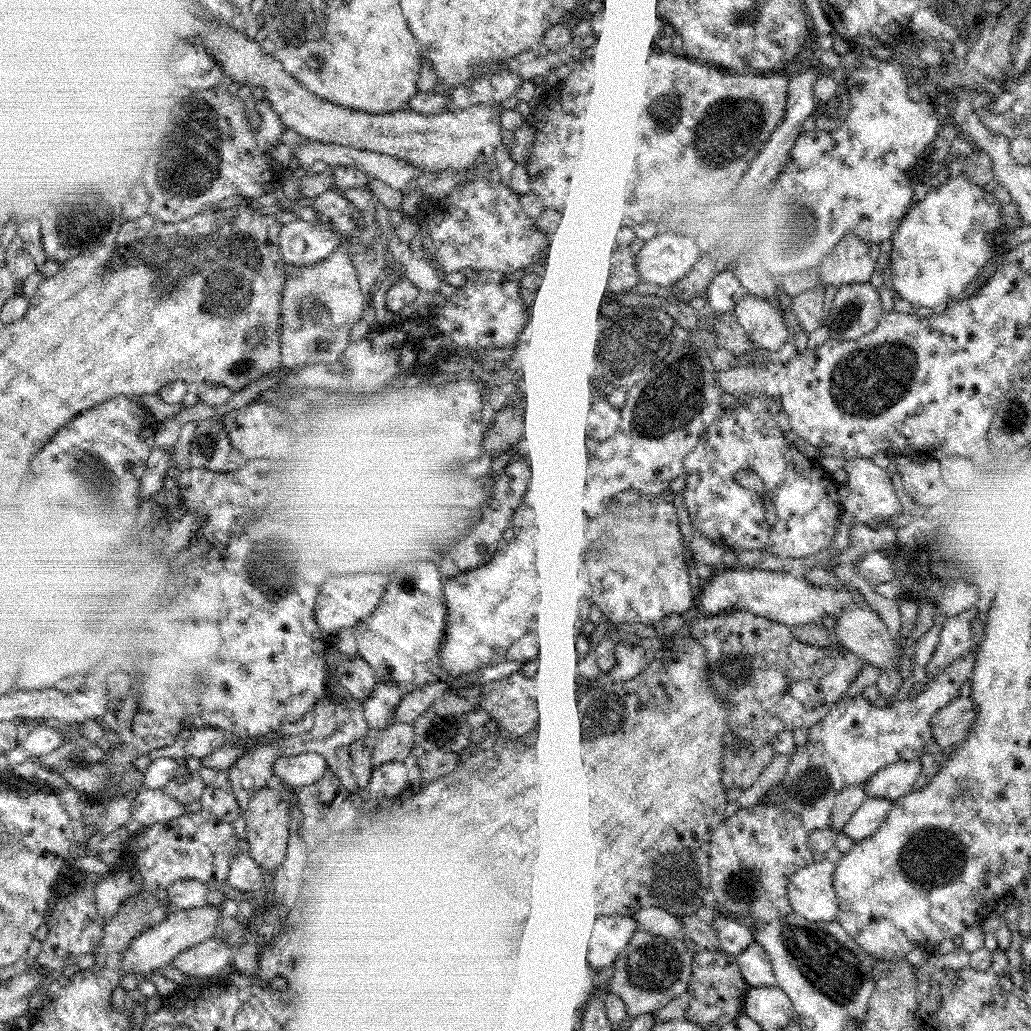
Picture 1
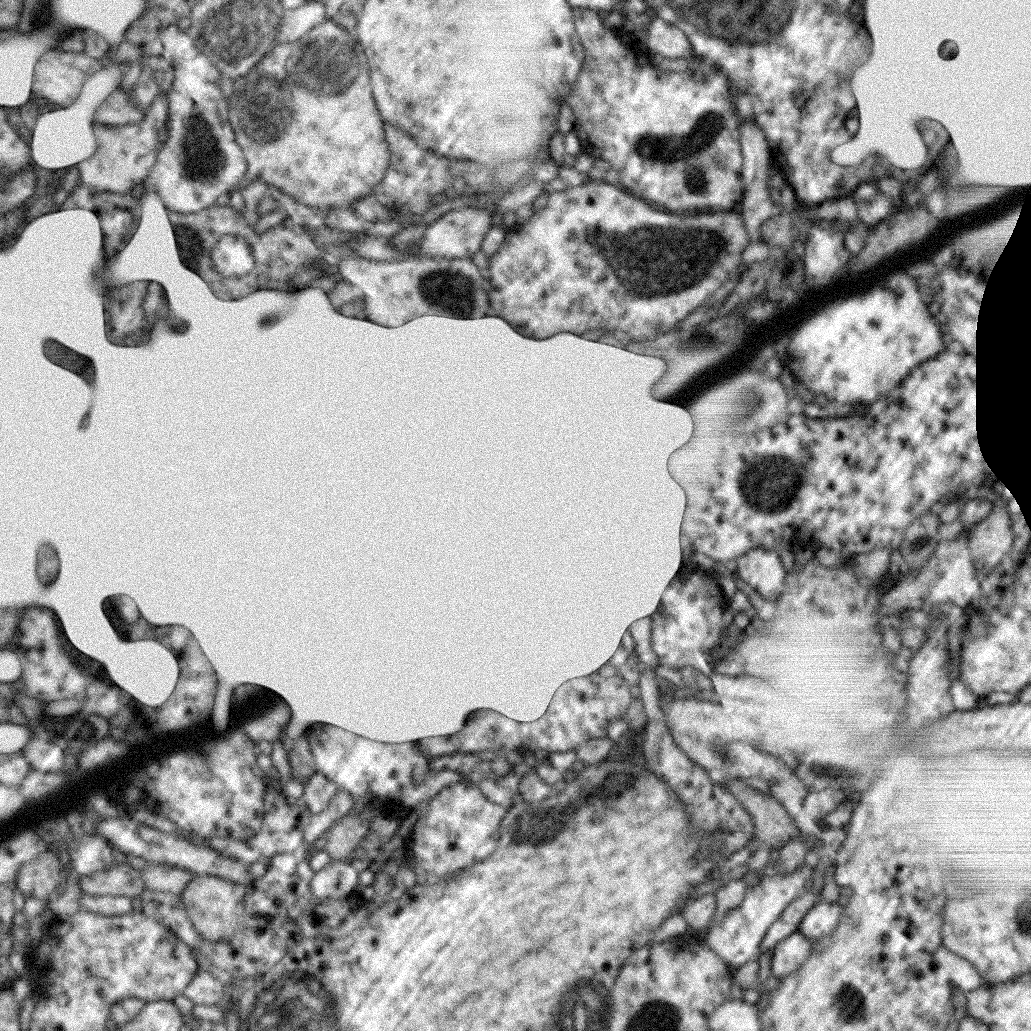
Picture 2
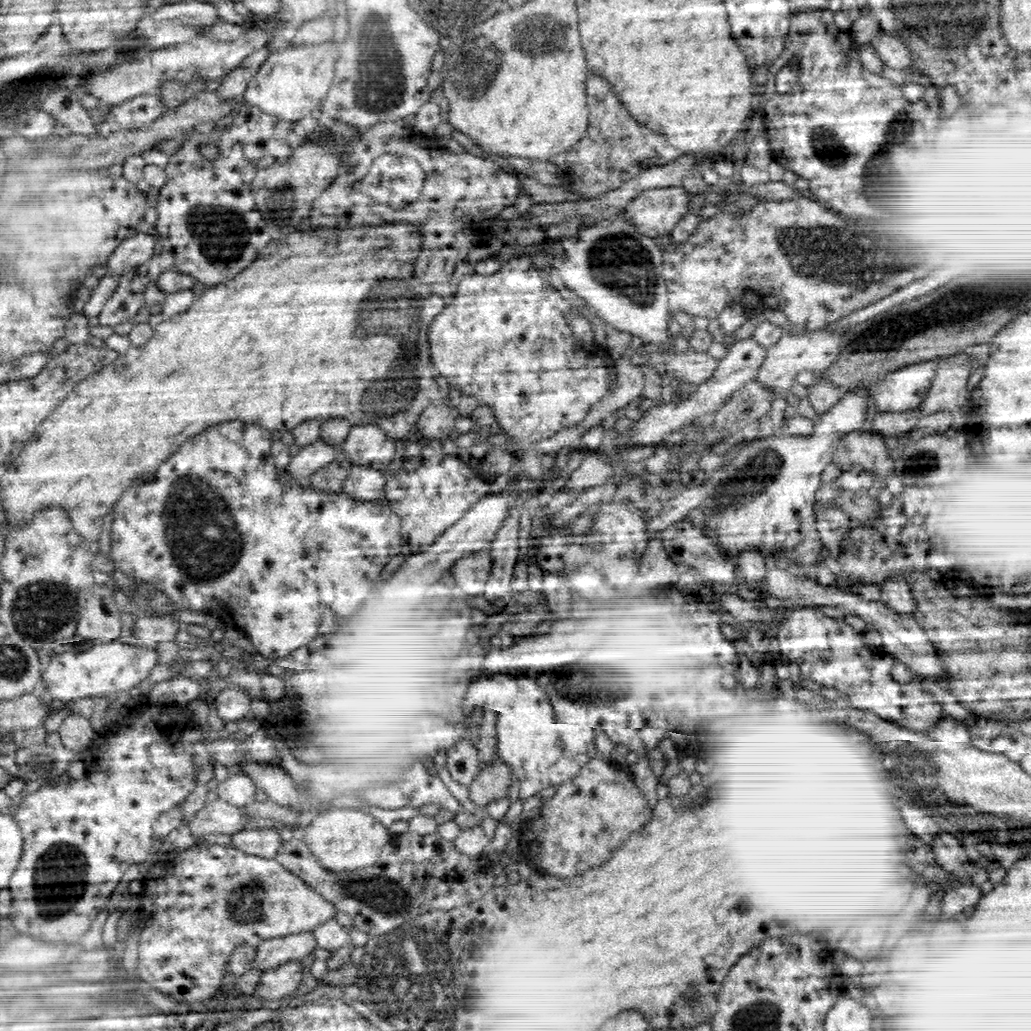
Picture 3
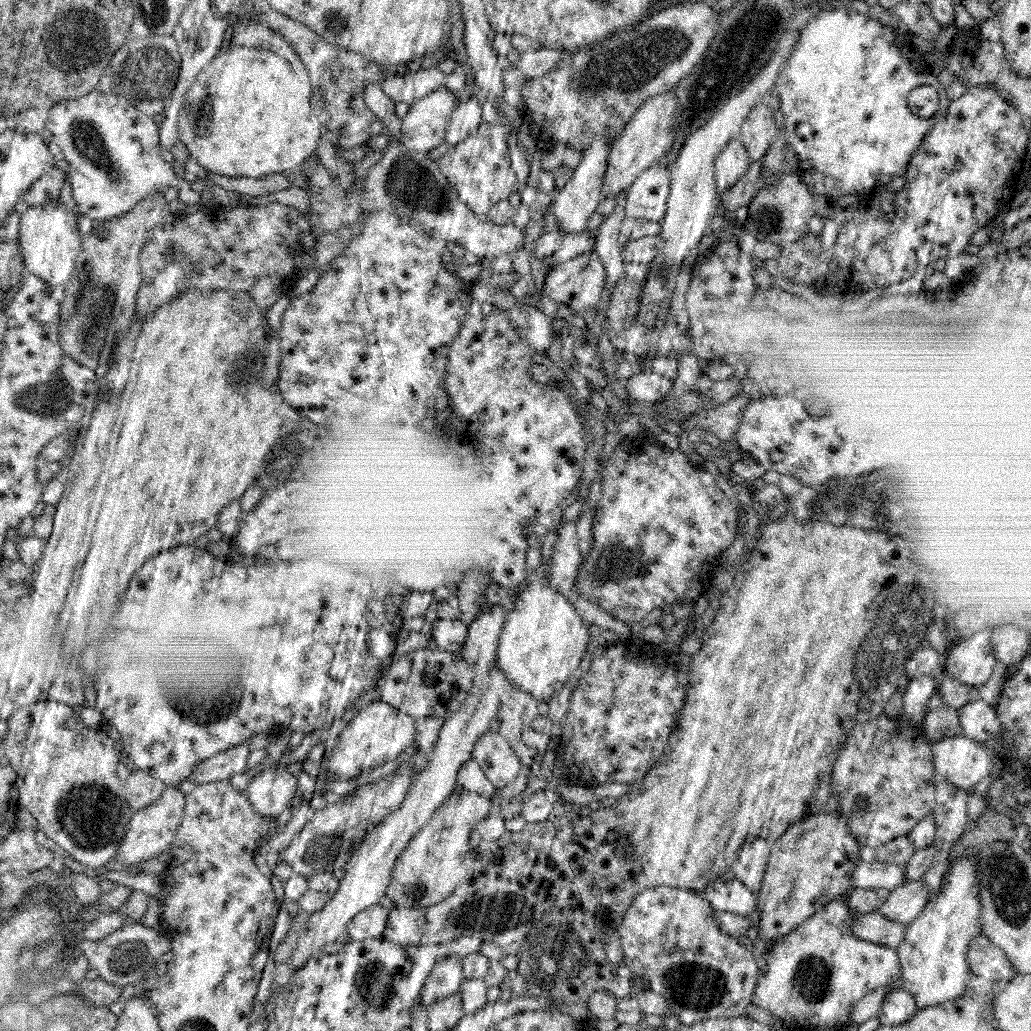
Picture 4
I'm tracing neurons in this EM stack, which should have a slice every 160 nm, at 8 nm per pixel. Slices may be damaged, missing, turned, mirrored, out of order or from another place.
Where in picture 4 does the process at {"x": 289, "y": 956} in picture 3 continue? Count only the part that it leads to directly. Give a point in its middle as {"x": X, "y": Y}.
{"x": 446, "y": 978}

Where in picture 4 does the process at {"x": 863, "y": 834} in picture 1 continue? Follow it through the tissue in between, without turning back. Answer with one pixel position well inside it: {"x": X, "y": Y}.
{"x": 972, "y": 660}

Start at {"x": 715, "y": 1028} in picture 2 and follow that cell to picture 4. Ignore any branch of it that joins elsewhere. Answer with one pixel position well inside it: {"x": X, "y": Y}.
{"x": 964, "y": 761}

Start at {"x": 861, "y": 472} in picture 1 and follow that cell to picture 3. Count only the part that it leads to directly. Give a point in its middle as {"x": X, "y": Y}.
{"x": 895, "y": 591}

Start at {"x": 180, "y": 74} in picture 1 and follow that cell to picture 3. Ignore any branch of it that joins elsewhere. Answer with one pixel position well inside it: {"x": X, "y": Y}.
{"x": 381, "y": 74}

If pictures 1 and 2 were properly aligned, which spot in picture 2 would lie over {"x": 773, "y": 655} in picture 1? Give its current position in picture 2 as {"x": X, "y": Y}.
{"x": 697, "y": 795}

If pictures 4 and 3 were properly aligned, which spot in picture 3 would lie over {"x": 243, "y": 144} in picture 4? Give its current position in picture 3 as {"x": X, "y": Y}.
{"x": 500, "y": 102}

